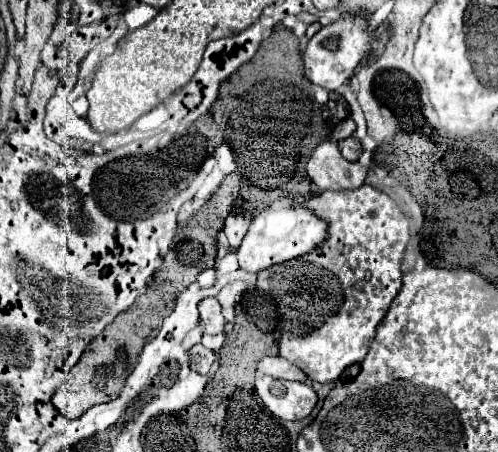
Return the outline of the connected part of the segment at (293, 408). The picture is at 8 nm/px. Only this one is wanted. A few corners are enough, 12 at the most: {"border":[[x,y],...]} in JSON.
{"border":[[257,378],[279,420],[303,420],[317,404],[309,384]]}

